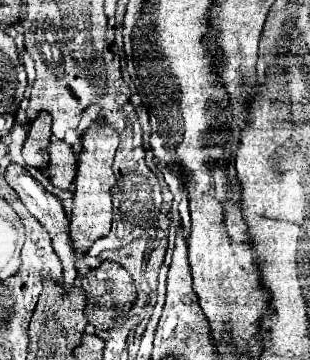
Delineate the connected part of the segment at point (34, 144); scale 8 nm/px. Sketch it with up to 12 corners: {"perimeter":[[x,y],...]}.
{"perimeter":[[40,111],[28,127],[22,157],[30,167],[48,165],[52,117]]}

